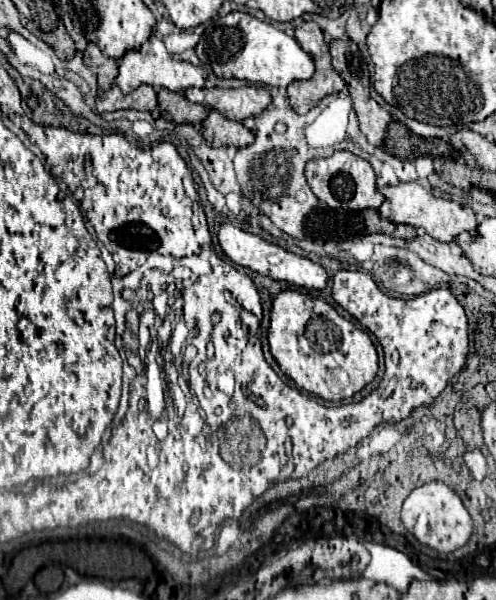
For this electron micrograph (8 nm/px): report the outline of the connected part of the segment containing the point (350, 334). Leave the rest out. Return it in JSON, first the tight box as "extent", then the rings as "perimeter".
{"extent":[269,291,379,401],"perimeter":[[[281,291],[275,297],[273,309],[271,309],[269,345],[281,371],[287,377],[291,377],[299,389],[319,395],[325,401],[341,401],[341,399],[353,397],[375,379],[377,367],[379,367],[375,345],[363,329],[355,327],[351,321],[341,317],[329,303],[321,299],[311,299],[299,291]]]}

